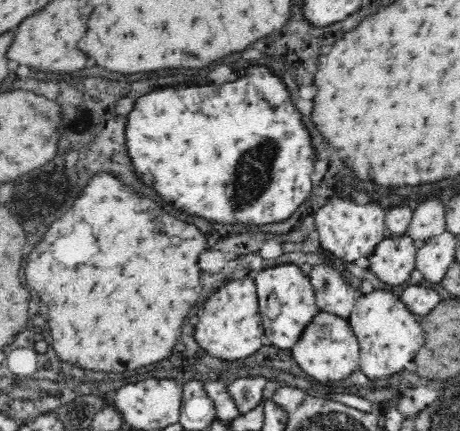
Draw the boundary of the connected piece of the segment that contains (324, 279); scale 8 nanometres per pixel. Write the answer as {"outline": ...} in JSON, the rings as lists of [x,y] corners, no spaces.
{"outline":[[[314,263],[314,268],[308,274],[315,292],[317,307],[322,312],[332,312],[342,318],[348,318],[352,306],[362,294],[360,288],[352,288],[342,274],[338,272],[338,264]]]}

